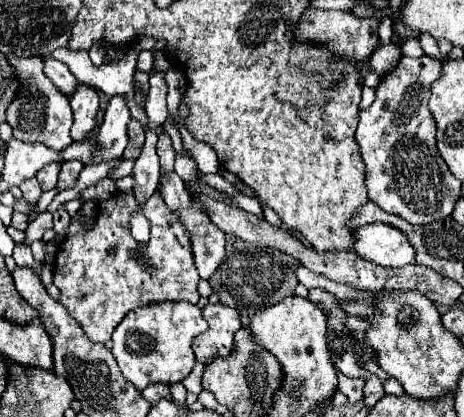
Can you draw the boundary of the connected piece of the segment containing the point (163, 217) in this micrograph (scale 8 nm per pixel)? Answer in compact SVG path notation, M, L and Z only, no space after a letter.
M132 189L118 191L102 203L96 225L88 233L66 237L58 243L54 265L54 285L62 293L58 301L82 325L88 339L96 343L106 343L114 327L136 307L176 299L196 305L200 299L200 277L194 267L190 235L186 235L186 227L182 227L178 215L170 215L170 209L162 203L162 195L156 191L144 203L144 215L152 225L152 239L138 243L130 235L128 225L128 217L136 207Z

